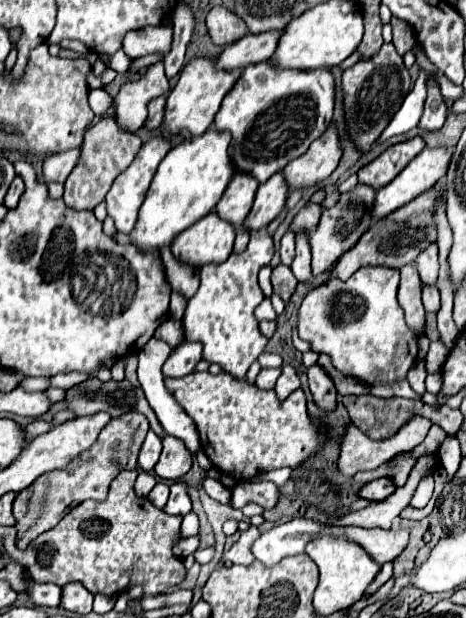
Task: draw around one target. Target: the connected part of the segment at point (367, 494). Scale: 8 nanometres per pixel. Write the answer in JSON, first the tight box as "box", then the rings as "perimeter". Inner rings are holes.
{"box":[358,479,396,501],"perimeter":[[[378,479],[378,481],[370,481],[364,483],[362,489],[358,491],[358,497],[368,499],[368,501],[384,501],[388,495],[392,495],[396,489],[394,485],[390,485],[390,481],[386,479]]]}

